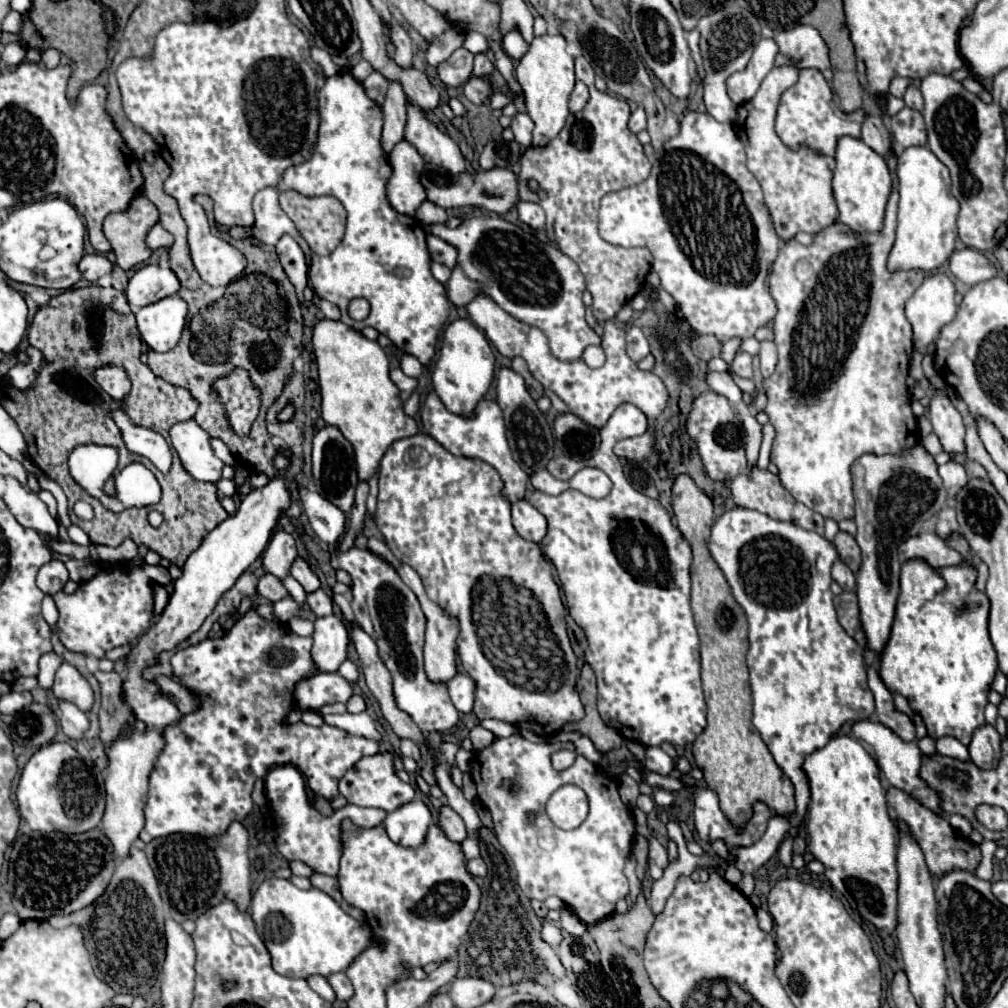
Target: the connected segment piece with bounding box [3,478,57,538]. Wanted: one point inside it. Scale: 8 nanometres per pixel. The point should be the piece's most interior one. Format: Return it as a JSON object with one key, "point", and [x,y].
{"point":[29,511]}

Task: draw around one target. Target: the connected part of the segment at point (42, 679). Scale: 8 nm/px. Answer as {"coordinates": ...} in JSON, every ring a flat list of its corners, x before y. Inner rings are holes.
{"coordinates":[[47,652,39,658,39,674,37,674,37,682,41,688,49,690,53,686,53,678,55,678,55,672,59,668,59,664,63,662,63,658,55,652]]}

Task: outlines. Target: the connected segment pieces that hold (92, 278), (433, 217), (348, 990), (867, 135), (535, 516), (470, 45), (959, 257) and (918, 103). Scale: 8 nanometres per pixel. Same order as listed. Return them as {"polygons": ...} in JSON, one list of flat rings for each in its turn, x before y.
{"polygons":[[[89,254,89,256,83,256,79,262,79,270,83,278,89,282,97,282,101,276,111,272,111,268,113,264,103,254]],[[425,200,425,202,419,206,415,218,429,218,431,222,447,224,447,212,445,212,441,206,437,206,437,204,429,202,429,200]],[[343,972,337,974,337,998,339,1000,349,1000,351,994,353,994,353,988,351,988,349,978]],[[865,114,863,126,861,126,861,138,867,146,871,146,875,152,887,158,891,150,891,134,885,128,883,116,879,114]],[[519,500,511,506,513,510,513,526,517,534,531,542,541,542,547,534,547,520,545,516,533,508,527,500]],[[469,30,469,32,467,32,467,38,465,38,463,46,465,46,467,50,475,52,475,54,479,54,479,52,485,52,485,50,489,50,489,46,487,46,487,40,485,40,485,36,483,36,483,34,479,34,479,32,473,32,473,30]],[[961,248,955,250,949,258,949,268,951,272,965,284,975,286,979,282,985,282,995,276,995,266,993,262,979,250,975,248]],[[909,86,907,92,905,92,905,96,903,96,903,100,905,100,905,104,907,104,909,108,915,108,915,110,923,112,923,96,921,96,921,92,919,92,917,88]]]}

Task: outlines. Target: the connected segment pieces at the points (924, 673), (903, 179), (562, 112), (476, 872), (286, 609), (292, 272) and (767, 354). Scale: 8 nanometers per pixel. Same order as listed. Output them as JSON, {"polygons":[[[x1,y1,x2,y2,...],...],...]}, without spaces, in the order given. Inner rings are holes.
{"polygons":[[[959,532,945,542,965,558,961,566,941,568,945,578,925,560,907,560,901,566,901,592,889,642,881,652,879,676,891,692,903,694,911,710,923,716,931,738,955,736,967,746,973,730,985,724,983,708,997,670,997,654,987,632,989,598,975,590,977,570,971,548],[967,566,969,588,963,588,963,568]],[[917,146,917,148,907,148,899,156,897,176,899,176,901,198,899,198,899,216,897,216,897,240,889,254,889,270,911,270,911,268,935,270,955,250,955,240,957,240,955,218,959,214,959,202,951,194,949,168,945,168,945,164,941,164,941,160,933,156,929,146]],[[561,34,535,36,533,42,529,44,527,54,519,60,515,74,517,74,517,82,521,84,523,94,525,94,527,114,535,122,533,146,543,146,549,140,553,140,561,132,561,128,565,126,565,120,569,114,567,102,569,102,569,96,575,86,573,56,567,52,565,38]],[[481,856,469,860,467,862,467,870,469,870,471,876,479,876,479,878,485,878,487,876,487,866,485,866,485,862,483,862]],[[285,598,285,600,279,600,277,604,273,604,273,616,279,618,283,624,293,616,301,616,301,618,309,618,309,620,317,618,313,612,305,612,301,608,301,604,297,604,297,600,293,600,293,598]],[[285,234,277,242,277,256,279,256,289,280,297,288,297,296,299,296,299,302,303,306,303,288,307,286,307,270,309,270,303,250,299,248,299,244,291,236]],[[763,340,761,342,759,358,761,358,761,372,763,372,763,376,773,374,775,364,777,364,777,346,775,346,773,340]]]}

